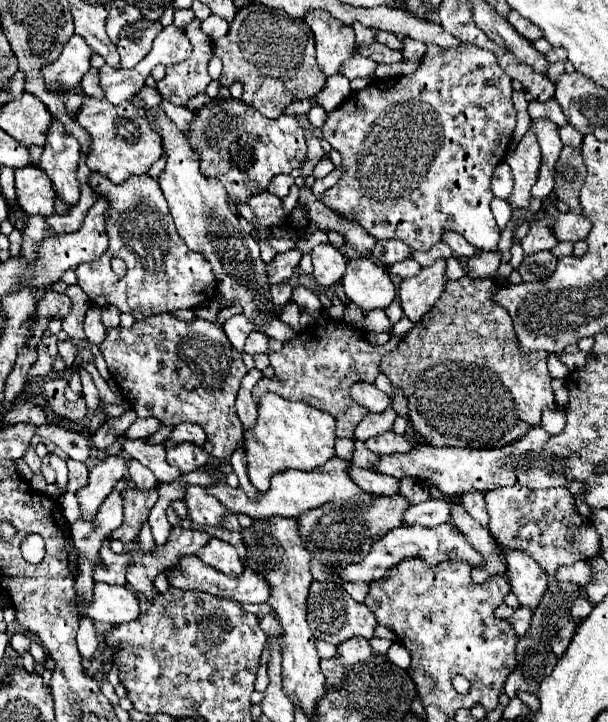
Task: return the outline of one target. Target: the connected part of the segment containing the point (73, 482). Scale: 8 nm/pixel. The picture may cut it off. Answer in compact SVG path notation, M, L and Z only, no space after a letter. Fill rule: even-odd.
M68 460L68 490L76 492L78 488L82 488L82 484L86 484L88 480L88 466L76 460Z

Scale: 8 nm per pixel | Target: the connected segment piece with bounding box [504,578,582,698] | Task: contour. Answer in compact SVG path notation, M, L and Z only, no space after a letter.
M550 578L548 582L548 588L538 604L538 608L534 610L534 616L532 616L532 624L530 624L530 630L528 630L528 636L522 636L520 642L516 644L516 654L518 654L518 666L514 670L514 674L508 676L506 680L506 686L504 686L504 692L508 694L508 698L514 698L520 690L524 692L536 692L538 684L550 676L550 672L554 670L554 664L558 658L554 658L554 652L550 648L550 640L554 636L554 632L562 630L568 620L570 620L570 606L572 602L578 598L580 588L570 584L570 582L558 582L554 578Z

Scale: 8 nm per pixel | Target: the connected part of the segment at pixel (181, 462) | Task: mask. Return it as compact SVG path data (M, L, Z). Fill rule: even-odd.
M188 442L178 444L176 448L170 448L166 452L166 456L168 456L168 464L174 466L174 468L178 468L182 474L200 470L206 464L206 460L208 460L206 452L200 446L188 444Z

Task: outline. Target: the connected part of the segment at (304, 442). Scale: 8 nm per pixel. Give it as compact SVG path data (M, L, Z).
M266 394L258 402L256 424L244 432L246 474L260 492L268 490L270 476L284 470L314 470L334 456L336 422L330 414L304 402L290 402L278 394Z

